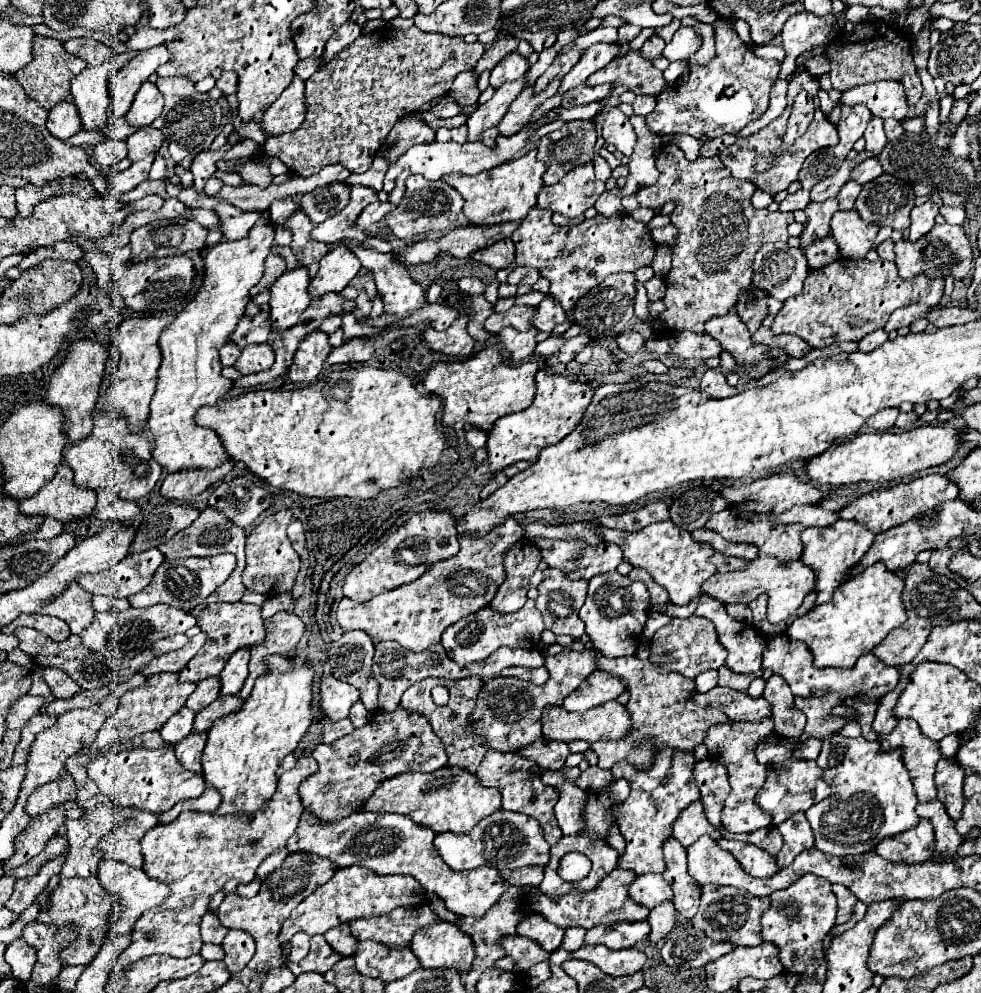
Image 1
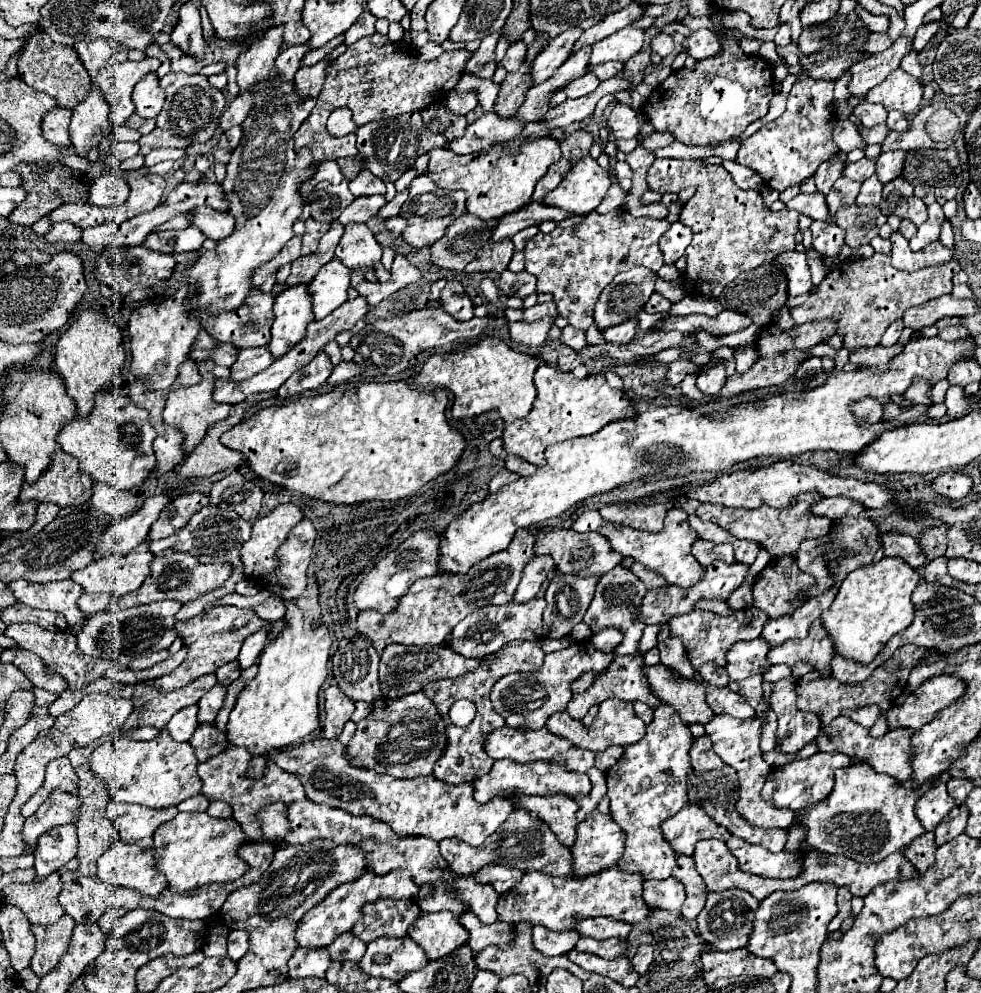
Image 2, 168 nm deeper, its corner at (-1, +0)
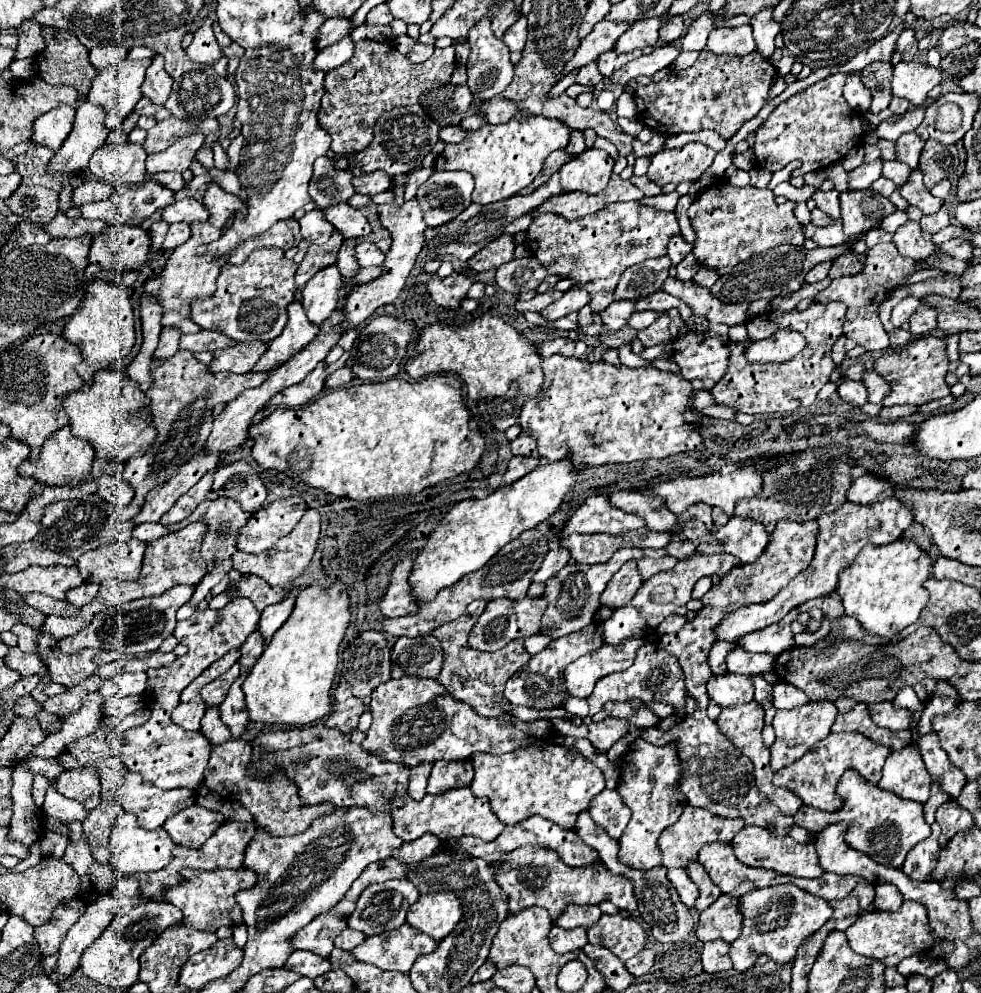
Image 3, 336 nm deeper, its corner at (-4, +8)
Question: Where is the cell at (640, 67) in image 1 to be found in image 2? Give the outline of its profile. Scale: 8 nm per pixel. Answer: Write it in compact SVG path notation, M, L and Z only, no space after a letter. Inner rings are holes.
M619 61L607 62L605 65L597 65L597 67L593 67L593 73L603 81L603 79L609 79L609 77L613 77L618 72L620 72L624 68L624 63Z

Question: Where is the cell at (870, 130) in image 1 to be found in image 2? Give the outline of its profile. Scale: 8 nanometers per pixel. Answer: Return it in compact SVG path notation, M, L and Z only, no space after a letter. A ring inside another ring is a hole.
M869 101L859 103L859 105L853 109L853 115L859 117L865 127L875 127L877 123L883 123L883 121L887 119L885 107L877 105L877 103L869 103Z

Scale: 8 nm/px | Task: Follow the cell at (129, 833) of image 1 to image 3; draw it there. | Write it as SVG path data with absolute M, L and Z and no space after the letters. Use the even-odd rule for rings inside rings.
M126 773L122 787L122 805L136 815L140 827L158 829L168 817L196 803L196 793L190 789L156 789L142 781L136 773Z

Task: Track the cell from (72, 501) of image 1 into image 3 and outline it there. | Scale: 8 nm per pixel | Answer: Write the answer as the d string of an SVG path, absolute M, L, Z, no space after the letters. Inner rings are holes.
M62 427L60 431L56 431L56 435L52 435L42 451L40 451L40 459L36 463L32 461L24 461L20 465L20 475L24 477L34 477L38 483L44 483L48 487L78 487L82 485L88 475L90 475L90 469L92 469L92 461L94 461L94 449L88 441L82 441L82 439L76 439L72 433L70 433L70 427Z

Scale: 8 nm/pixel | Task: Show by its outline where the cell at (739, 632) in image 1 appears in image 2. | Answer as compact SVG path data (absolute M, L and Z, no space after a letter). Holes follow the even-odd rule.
M761 637L755 641L735 643L727 655L725 671L731 681L743 681L755 673L765 673L765 669L771 665L767 661L769 647L761 643Z

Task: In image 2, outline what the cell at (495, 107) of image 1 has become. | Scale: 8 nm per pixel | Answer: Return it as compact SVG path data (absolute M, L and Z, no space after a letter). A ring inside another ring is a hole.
M571 27L565 33L557 35L551 41L551 45L541 55L537 55L537 59L533 63L533 85L549 79L555 73L555 69L559 69L561 63L565 63L569 59L571 49L573 49L575 41L581 37L581 33L583 33L583 29Z

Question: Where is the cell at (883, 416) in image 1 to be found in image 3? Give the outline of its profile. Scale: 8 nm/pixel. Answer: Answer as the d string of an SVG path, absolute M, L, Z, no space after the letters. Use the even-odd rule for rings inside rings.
M842 379L838 383L838 395L850 403L850 405L858 405L862 407L864 403L868 403L868 391L864 387L864 383L860 381L850 381L850 379Z

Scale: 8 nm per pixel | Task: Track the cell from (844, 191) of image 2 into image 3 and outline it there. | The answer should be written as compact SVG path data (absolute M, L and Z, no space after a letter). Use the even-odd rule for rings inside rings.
M882 159L864 163L848 173L848 189L852 189L852 191L868 189L880 177L880 173L882 173Z

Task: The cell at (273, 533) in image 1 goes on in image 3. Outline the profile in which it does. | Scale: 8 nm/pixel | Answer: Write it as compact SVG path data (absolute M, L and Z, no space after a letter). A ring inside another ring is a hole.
M300 497L278 499L266 509L252 513L246 527L238 535L236 547L246 553L264 553L278 539L288 535L306 511L306 501Z

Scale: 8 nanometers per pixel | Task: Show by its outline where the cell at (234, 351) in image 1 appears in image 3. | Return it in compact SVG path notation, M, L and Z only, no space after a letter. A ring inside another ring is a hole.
M202 329L196 335L182 335L180 337L180 349L188 349L188 351L220 351L224 347L230 347L234 341L228 339L224 333L218 331L206 331Z

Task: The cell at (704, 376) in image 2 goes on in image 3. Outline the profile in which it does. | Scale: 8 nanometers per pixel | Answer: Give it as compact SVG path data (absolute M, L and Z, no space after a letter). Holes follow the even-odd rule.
M688 331L682 341L672 343L672 351L678 351L672 361L680 365L684 379L720 381L730 363L728 343L722 337L694 335Z

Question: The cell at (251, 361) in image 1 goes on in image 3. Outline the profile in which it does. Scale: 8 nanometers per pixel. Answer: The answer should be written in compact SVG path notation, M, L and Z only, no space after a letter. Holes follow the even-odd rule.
M234 343L224 351L214 353L214 361L208 365L212 373L250 373L258 359L264 355L266 343Z

